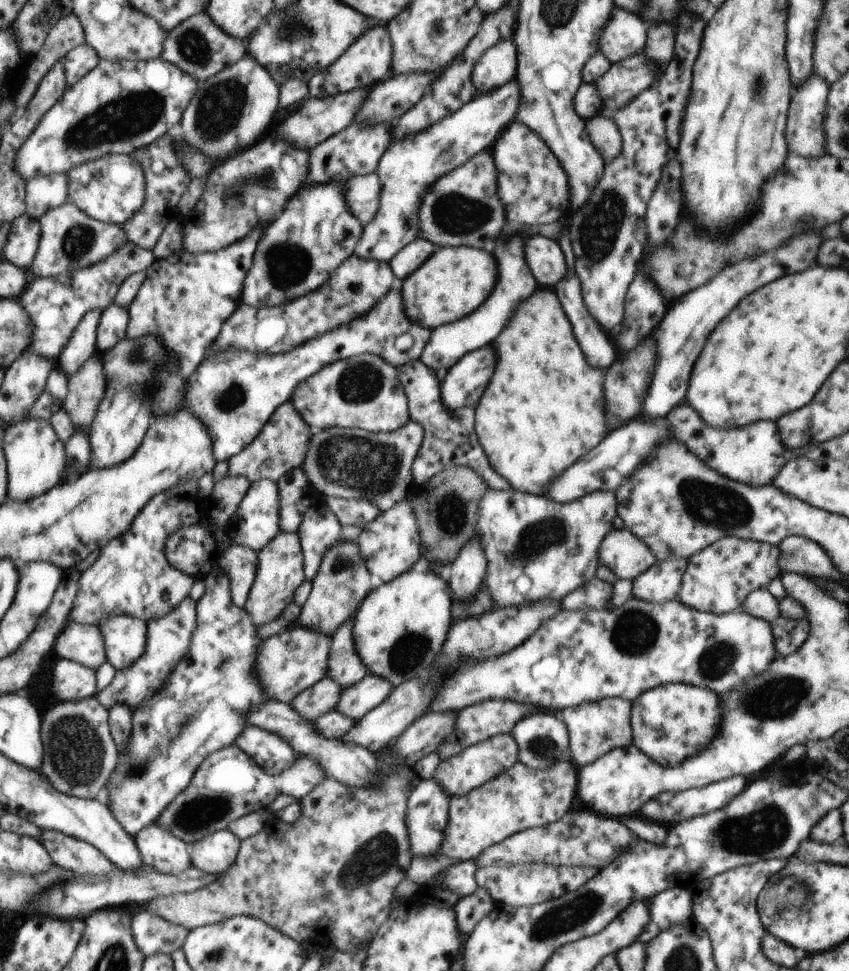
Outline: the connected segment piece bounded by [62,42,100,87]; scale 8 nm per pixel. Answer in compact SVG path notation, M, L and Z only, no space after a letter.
M86 42L68 52L62 60L63 68L66 70L67 86L78 83L84 75L97 67L99 60L98 53Z

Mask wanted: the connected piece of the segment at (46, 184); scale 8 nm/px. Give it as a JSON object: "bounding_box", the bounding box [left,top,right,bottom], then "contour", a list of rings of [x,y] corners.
{"bounding_box":[25,173,70,220],"contour":[[[65,173],[33,176],[26,182],[25,214],[39,220],[48,210],[68,202],[69,196],[70,181]]]}

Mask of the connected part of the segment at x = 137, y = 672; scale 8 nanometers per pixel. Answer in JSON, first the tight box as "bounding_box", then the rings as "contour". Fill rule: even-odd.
{"bounding_box":[96,598,198,712],"contour":[[[191,598],[180,603],[170,615],[148,622],[145,654],[134,665],[116,671],[114,680],[104,690],[96,693],[100,704],[103,704],[103,707],[108,710],[119,704],[128,705],[132,712],[136,711],[145,701],[160,693],[165,686],[165,681],[168,680],[177,665],[188,656],[197,624],[198,604]]]}

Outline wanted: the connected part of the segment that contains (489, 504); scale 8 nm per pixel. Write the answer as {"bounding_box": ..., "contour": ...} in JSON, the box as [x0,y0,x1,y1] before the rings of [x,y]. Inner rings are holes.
{"bounding_box":[477,489,616,608],"contour":[[[510,489],[507,491],[489,491],[482,497],[479,502],[479,519],[477,522],[477,534],[484,547],[485,557],[487,558],[487,574],[484,582],[484,586],[491,592],[492,598],[495,600],[496,606],[504,608],[507,606],[520,607],[526,603],[533,603],[534,601],[547,601],[557,600],[560,601],[573,590],[576,590],[579,586],[582,586],[584,582],[593,578],[596,575],[596,569],[599,564],[599,552],[600,542],[604,540],[604,536],[612,530],[612,520],[616,518],[616,498],[612,492],[594,492],[594,494],[588,494],[580,500],[574,500],[570,504],[556,504],[556,502],[550,502],[548,498],[542,498],[542,496],[532,496],[530,493],[522,491],[516,491]]]}

